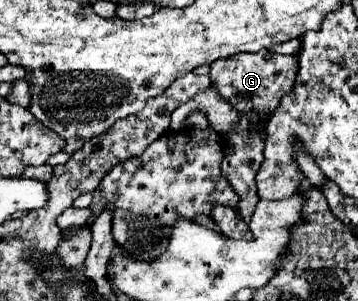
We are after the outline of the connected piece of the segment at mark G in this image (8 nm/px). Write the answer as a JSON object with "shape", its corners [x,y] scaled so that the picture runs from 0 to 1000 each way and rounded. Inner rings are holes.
{"shape":[[[751,163],[718,176],[662,176],[656,189],[595,203],[589,216],[584,243],[589,289],[623,322],[623,336],[634,336],[668,375],[668,402],[656,409],[656,422],[634,449],[617,449],[617,482],[623,482],[617,575],[668,648],[668,708],[690,741],[723,674],[712,581],[735,542],[735,495],[740,495],[729,429],[740,422],[735,409],[751,395],[757,369],[779,355],[785,322],[818,296],[830,243],[835,243],[835,209],[824,183],[779,183]]]}

